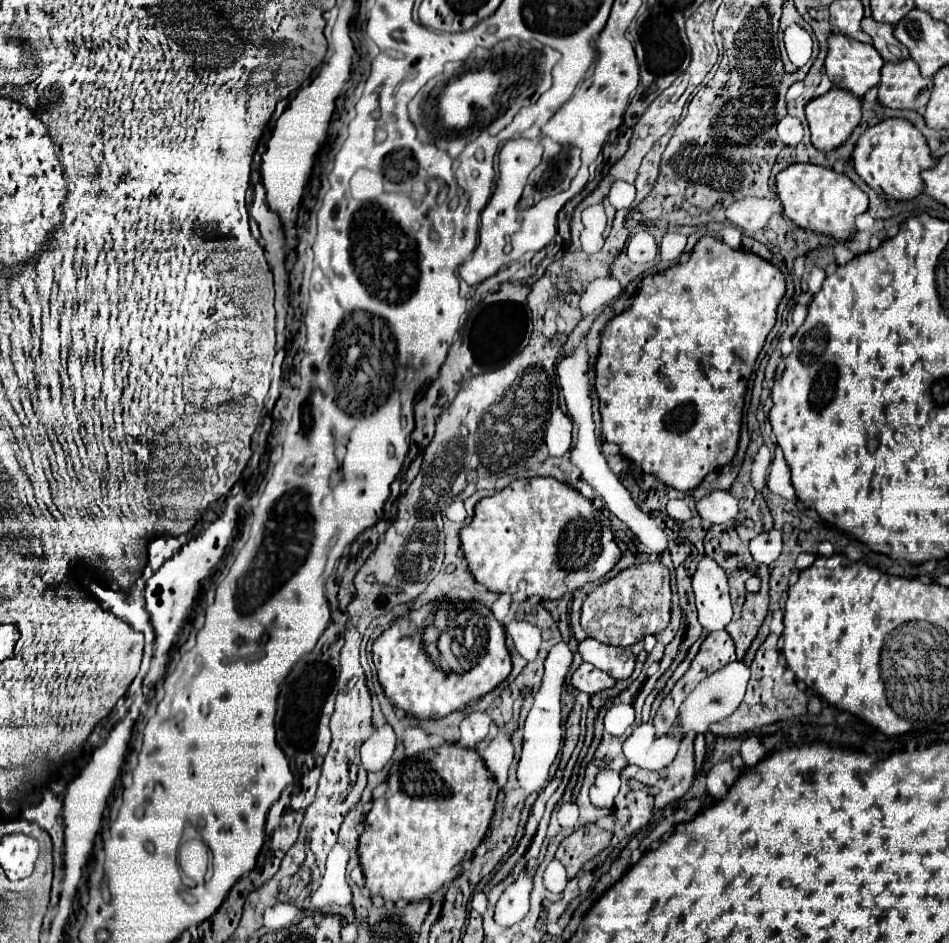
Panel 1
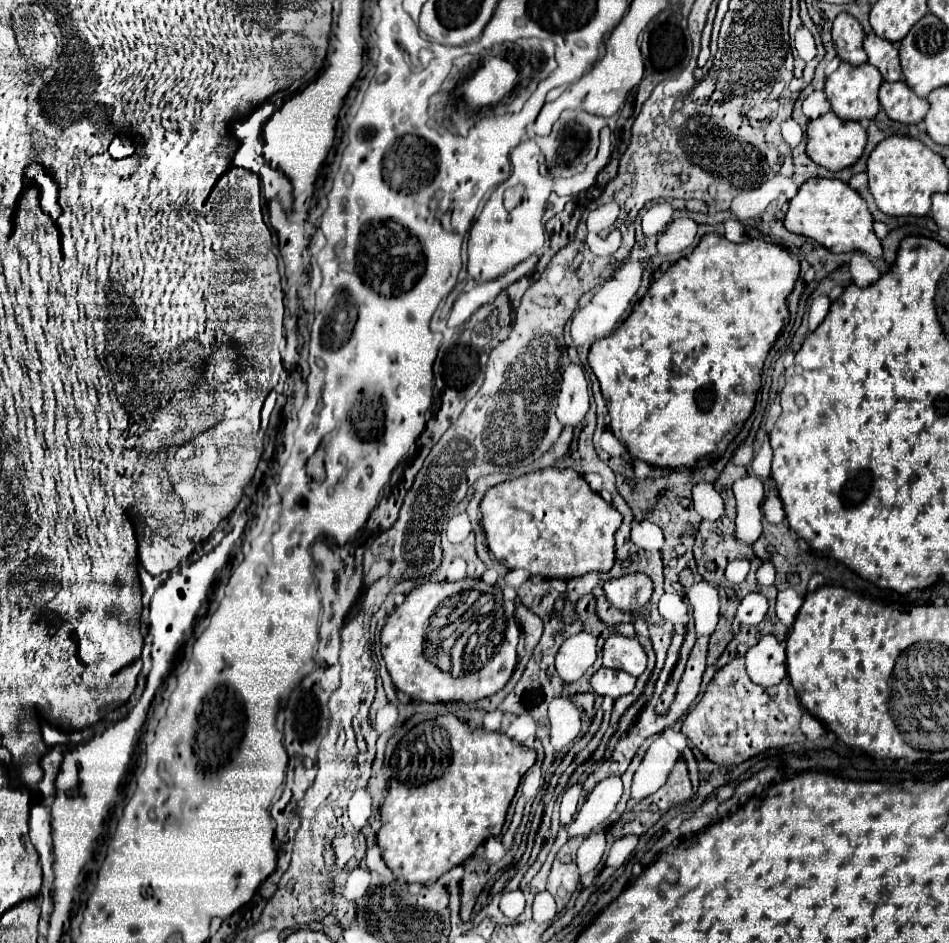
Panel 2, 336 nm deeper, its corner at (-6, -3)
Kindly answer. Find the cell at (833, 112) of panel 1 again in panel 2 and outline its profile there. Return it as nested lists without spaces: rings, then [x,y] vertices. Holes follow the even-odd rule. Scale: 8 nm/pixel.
[[[828,111],[828,113],[820,115],[818,119],[812,119],[808,123],[806,135],[808,135],[808,147],[806,147],[808,157],[814,163],[818,163],[830,171],[840,171],[840,169],[856,163],[866,147],[866,129],[856,121],[840,119],[834,111]]]

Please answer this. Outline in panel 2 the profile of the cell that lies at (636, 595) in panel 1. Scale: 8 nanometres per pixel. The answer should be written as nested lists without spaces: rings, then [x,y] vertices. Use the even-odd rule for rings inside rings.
[[[640,573],[608,579],[608,583],[604,583],[604,593],[612,607],[624,613],[634,613],[648,605],[652,597],[652,579]]]

